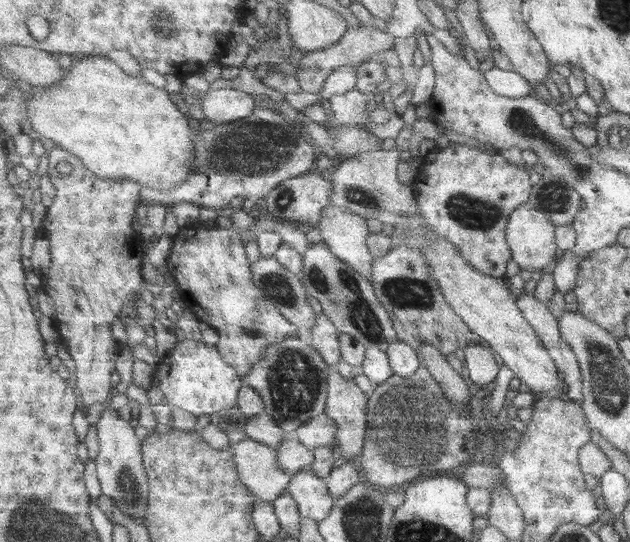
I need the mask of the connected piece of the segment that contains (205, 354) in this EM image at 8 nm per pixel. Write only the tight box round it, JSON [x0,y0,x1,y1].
[157,337,244,417]

